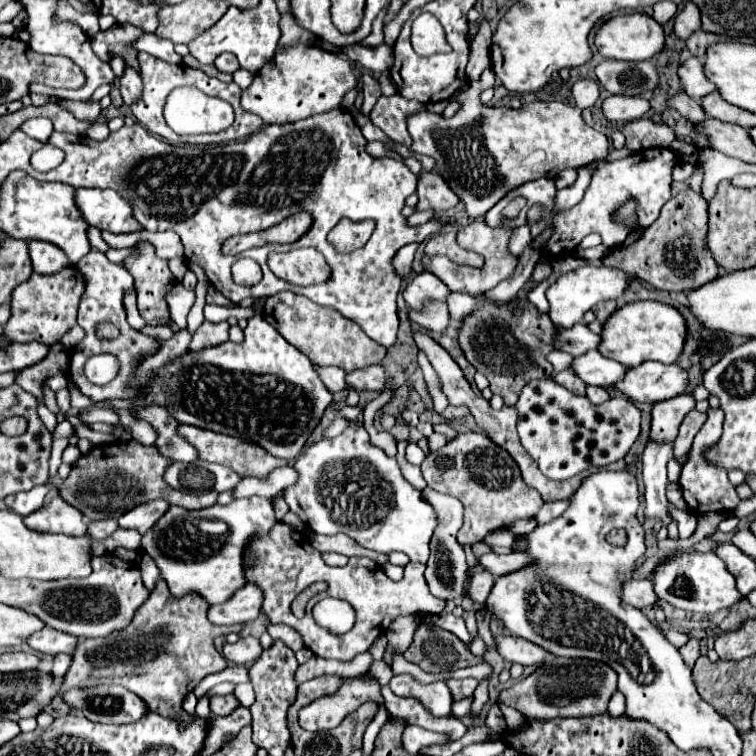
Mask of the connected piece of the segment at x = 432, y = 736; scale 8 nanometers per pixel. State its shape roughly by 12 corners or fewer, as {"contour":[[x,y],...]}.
{"contour":[[406,726],[402,750],[418,752],[422,746],[446,742],[446,736],[420,726]]}

